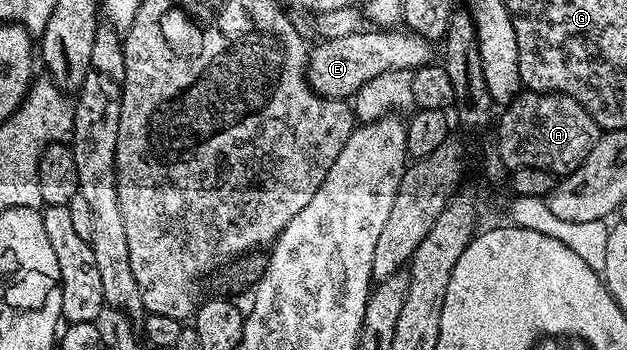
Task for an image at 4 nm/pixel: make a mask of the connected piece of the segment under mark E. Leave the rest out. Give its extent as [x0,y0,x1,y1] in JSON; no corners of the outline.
[307,28,434,99]

